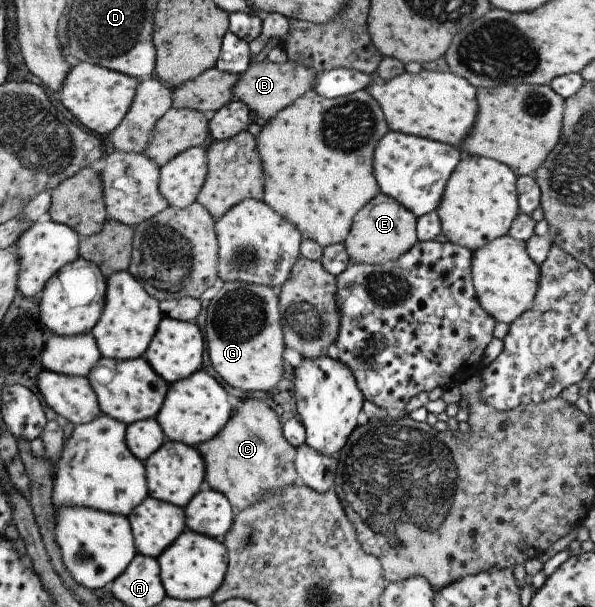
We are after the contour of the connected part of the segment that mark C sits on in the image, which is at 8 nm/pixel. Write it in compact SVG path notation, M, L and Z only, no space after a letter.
M244 399L237 406L222 431L196 449L204 461L204 486L218 491L230 506L242 511L260 501L264 491L283 490L300 480L293 463L296 448L284 440L274 411L258 399Z

